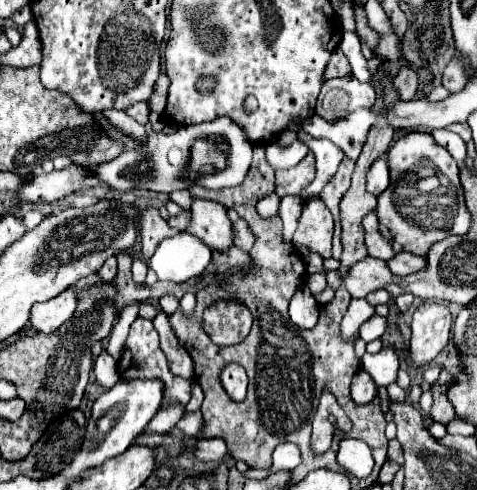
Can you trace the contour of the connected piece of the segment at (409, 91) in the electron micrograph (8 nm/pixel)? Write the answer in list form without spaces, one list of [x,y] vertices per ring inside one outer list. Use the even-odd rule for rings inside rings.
[[[402,67],[394,79],[394,89],[398,91],[400,99],[404,99],[404,101],[414,99],[416,87],[418,87],[418,75],[410,67]]]

